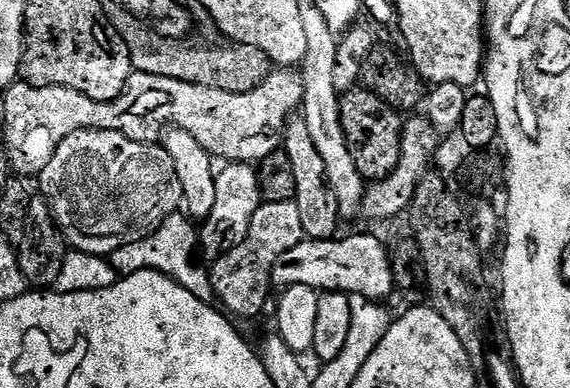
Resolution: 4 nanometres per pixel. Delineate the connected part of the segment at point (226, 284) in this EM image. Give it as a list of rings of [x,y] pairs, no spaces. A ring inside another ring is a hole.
[[[292,201],[261,203],[258,211],[254,211],[254,219],[250,219],[250,231],[246,231],[242,243],[227,253],[221,253],[217,261],[211,262],[210,276],[215,300],[220,300],[219,304],[233,318],[258,316],[268,305],[274,263],[278,263],[278,259],[282,259],[290,247],[298,247],[302,240],[305,240],[302,219],[298,207]]]

